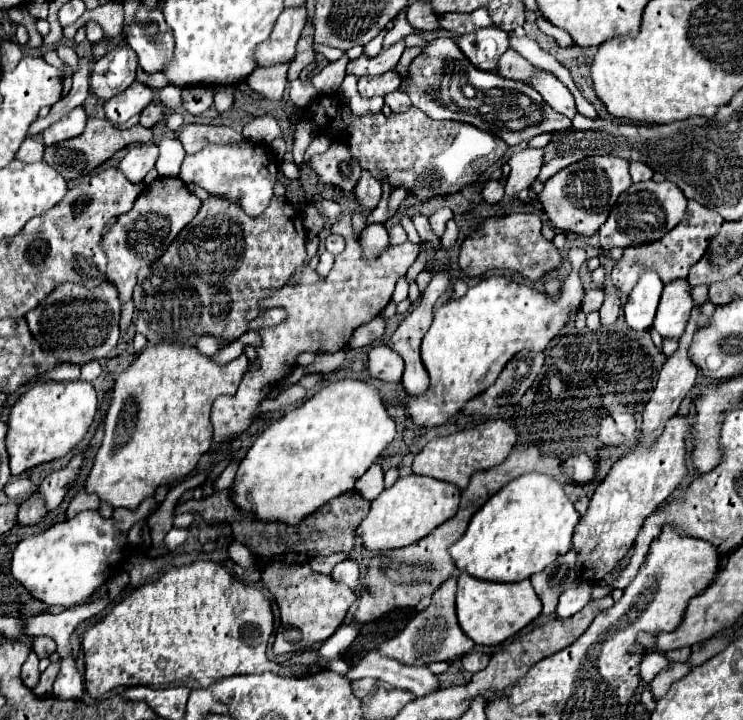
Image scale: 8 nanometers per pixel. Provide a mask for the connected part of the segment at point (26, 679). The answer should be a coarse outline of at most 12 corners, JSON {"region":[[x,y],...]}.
{"region":[[30,653],[22,665],[22,683],[30,689],[38,683],[38,659]]}

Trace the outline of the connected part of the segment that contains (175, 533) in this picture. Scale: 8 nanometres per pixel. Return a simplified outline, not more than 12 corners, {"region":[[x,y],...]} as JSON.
{"region":[[178,527],[166,535],[168,551],[180,547],[188,539],[188,529]]}

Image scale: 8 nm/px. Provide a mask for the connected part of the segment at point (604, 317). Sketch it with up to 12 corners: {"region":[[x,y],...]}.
{"region":[[606,295],[600,309],[602,325],[616,323],[620,299]]}

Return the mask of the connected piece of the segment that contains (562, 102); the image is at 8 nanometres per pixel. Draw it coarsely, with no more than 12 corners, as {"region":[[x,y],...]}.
{"region":[[552,73],[528,81],[556,113],[578,113],[572,93]]}

